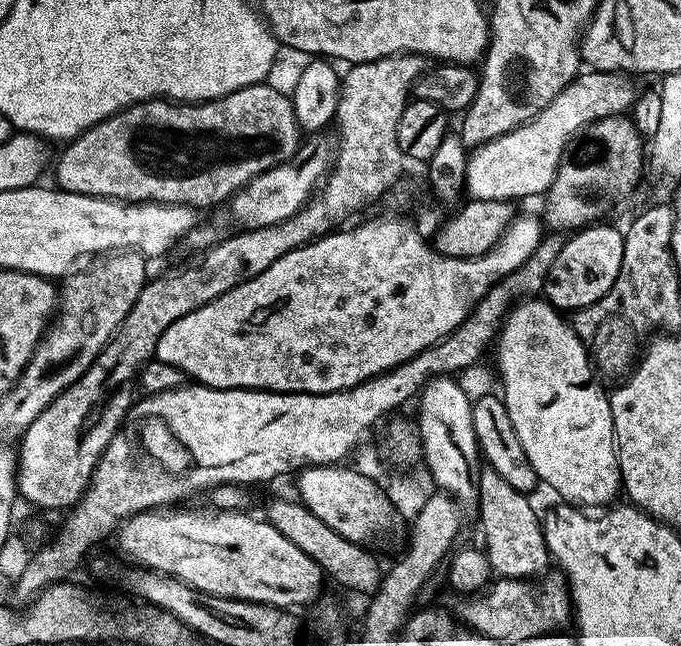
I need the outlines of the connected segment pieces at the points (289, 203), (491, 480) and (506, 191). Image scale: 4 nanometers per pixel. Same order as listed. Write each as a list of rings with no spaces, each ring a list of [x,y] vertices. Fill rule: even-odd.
[[[320,156],[310,157],[304,168],[292,167],[272,168],[266,175],[255,176],[248,185],[239,188],[232,195],[227,201],[226,209],[228,208],[229,222],[236,227],[233,229],[266,228],[269,224],[280,224],[284,220],[292,219],[309,203],[308,199],[313,199],[314,193],[321,187],[322,181],[330,171],[329,161],[324,161]]]
[[[481,467],[475,477],[476,496],[480,500],[480,528],[484,531],[484,544],[489,569],[506,580],[540,578],[549,571],[550,557],[544,541],[541,517],[536,516],[529,497],[514,490],[493,468]],[[497,572],[497,573],[496,573]],[[536,576],[536,577],[532,577]]]
[[[581,71],[579,76],[545,109],[524,125],[479,145],[468,156],[464,187],[473,200],[517,202],[523,196],[547,193],[554,182],[564,150],[573,136],[587,124],[607,116],[627,113],[636,100],[636,88],[623,72]]]

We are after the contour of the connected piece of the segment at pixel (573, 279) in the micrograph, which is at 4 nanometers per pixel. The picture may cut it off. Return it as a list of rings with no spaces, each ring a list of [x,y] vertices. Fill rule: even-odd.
[[[596,222],[573,231],[550,267],[542,291],[548,303],[561,310],[579,310],[601,300],[618,278],[623,249],[624,232],[611,223]]]

